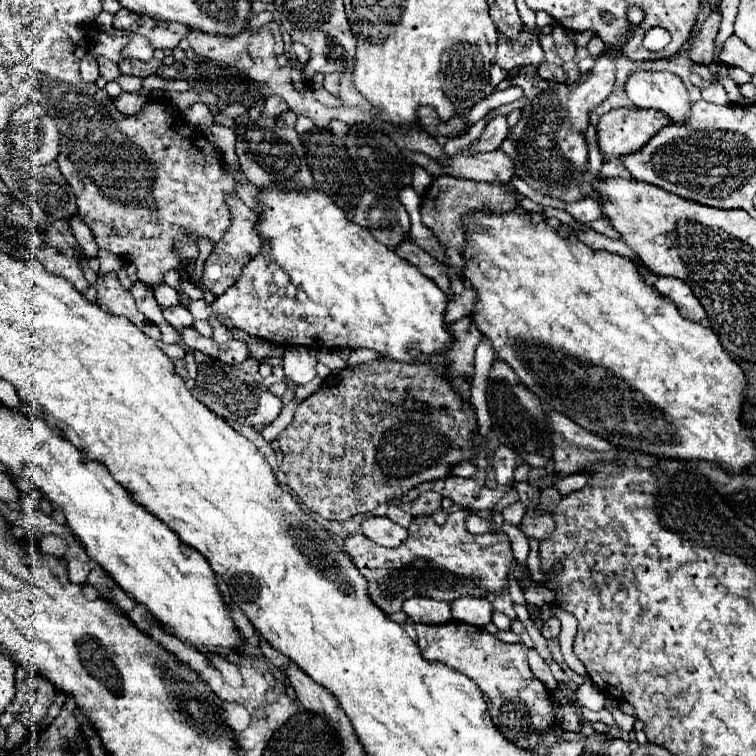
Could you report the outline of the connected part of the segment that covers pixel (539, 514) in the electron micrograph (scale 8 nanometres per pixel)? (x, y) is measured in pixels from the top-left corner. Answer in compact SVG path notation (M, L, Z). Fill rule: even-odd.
M526 510L520 526L524 536L528 538L536 538L536 540L546 540L548 536L552 536L554 530L554 518L548 512L542 510Z

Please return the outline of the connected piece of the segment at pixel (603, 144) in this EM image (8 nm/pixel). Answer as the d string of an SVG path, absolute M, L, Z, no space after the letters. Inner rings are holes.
M610 110L600 116L596 126L600 154L604 156L604 160L634 154L644 148L644 144L648 144L648 140L668 122L670 120L656 110Z

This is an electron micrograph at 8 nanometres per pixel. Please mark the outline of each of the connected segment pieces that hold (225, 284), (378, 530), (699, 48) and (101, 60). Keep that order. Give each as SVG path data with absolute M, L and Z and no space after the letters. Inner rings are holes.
M228 200L228 206L230 206L230 212L232 212L232 226L228 228L228 234L222 236L220 244L214 246L212 254L208 256L206 260L206 266L204 266L204 276L202 276L202 282L204 286L214 294L214 296L220 296L224 294L232 284L238 282L240 274L242 274L242 268L262 252L264 248L264 240L260 236L260 232L256 232L258 224L260 222L260 216L256 216L254 210L246 208L242 200Z
M364 516L360 528L372 542L388 548L400 546L408 536L406 530L400 524L392 522L388 516Z
M712 12L708 16L702 27L694 27L692 30L692 36L690 37L690 58L696 60L696 63L713 63L714 56L714 38L718 34L718 26L722 22L722 12Z
M98 56L98 68L100 68L100 76L106 78L106 80L116 80L120 76L120 70L118 70L118 64L104 58L104 56Z

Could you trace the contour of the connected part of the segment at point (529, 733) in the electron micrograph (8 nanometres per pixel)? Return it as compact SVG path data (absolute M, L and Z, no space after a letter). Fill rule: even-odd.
M446 622L446 624L416 624L420 652L430 662L444 662L456 672L468 676L484 694L490 718L500 734L518 748L536 750L544 742L546 732L556 724L552 692L532 674L528 664L526 644L506 644L492 638L484 628L472 624Z

